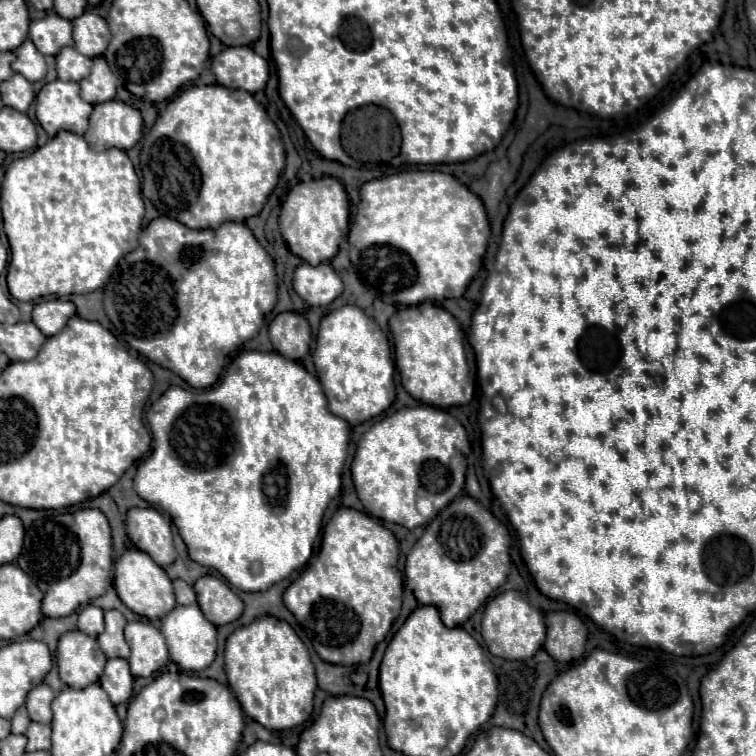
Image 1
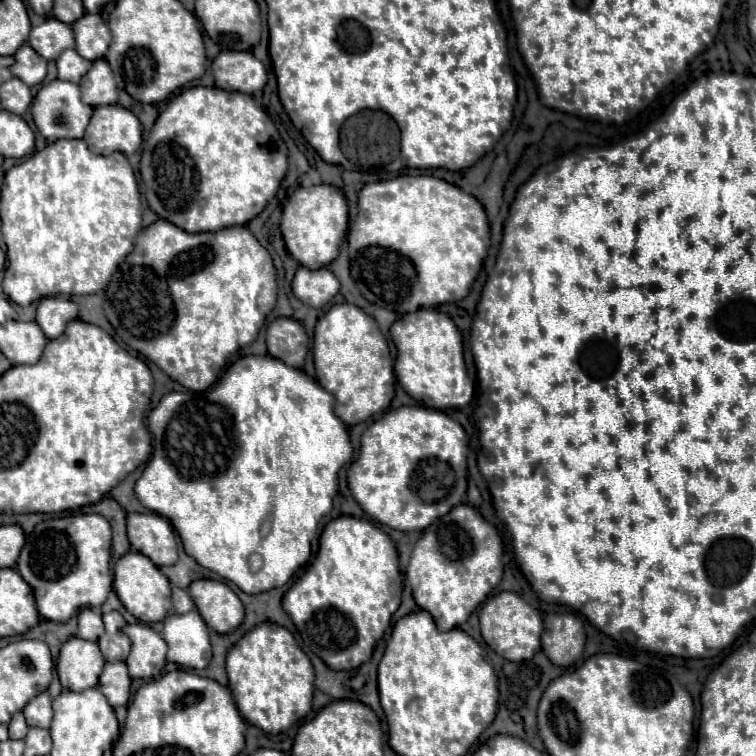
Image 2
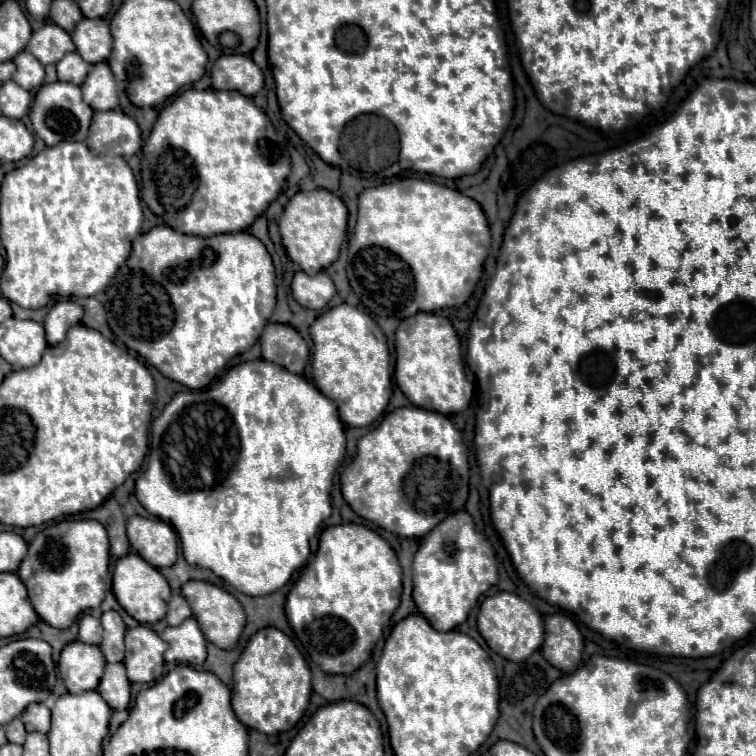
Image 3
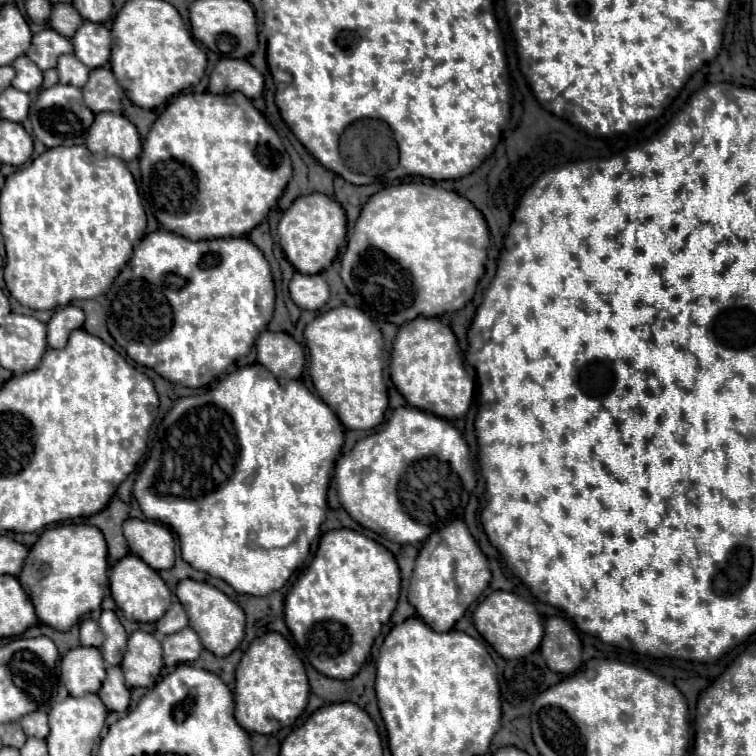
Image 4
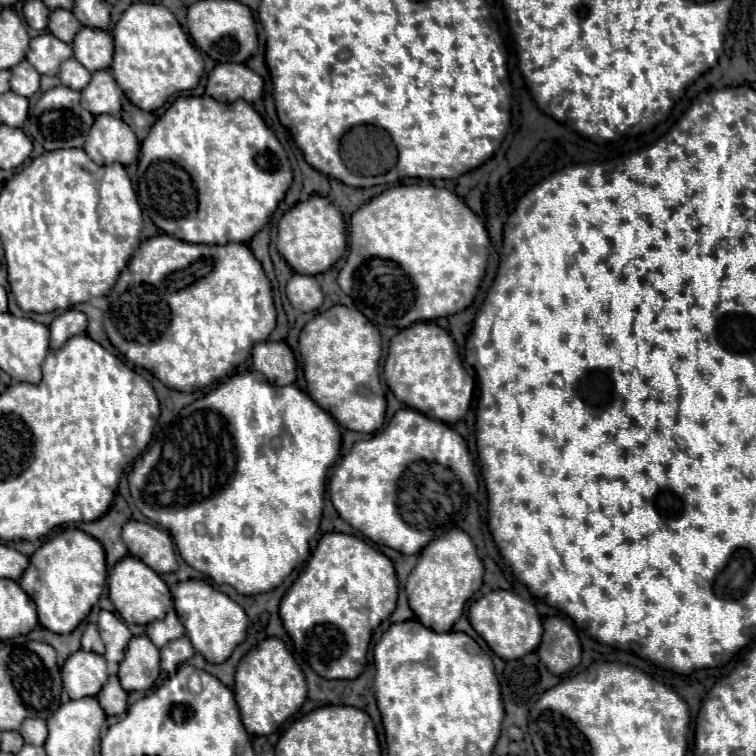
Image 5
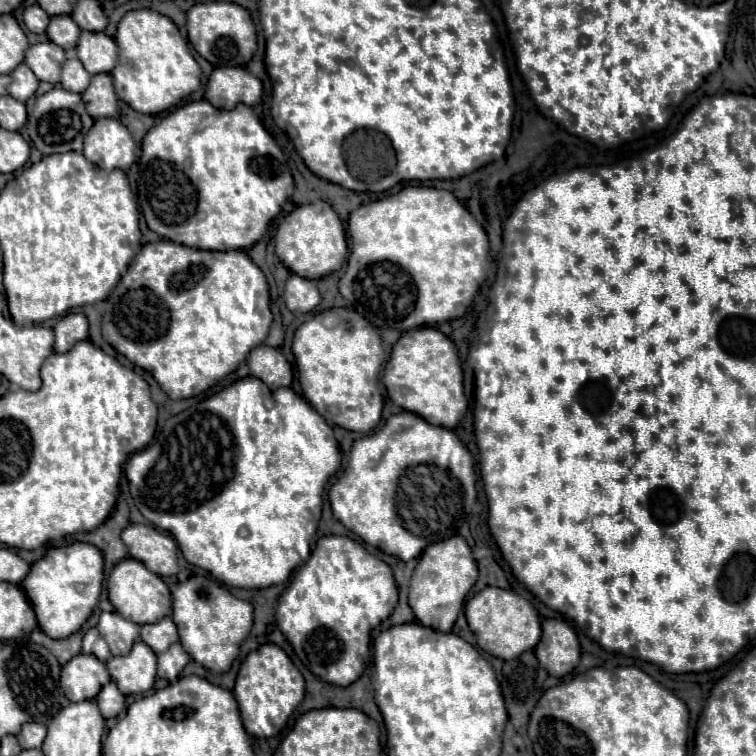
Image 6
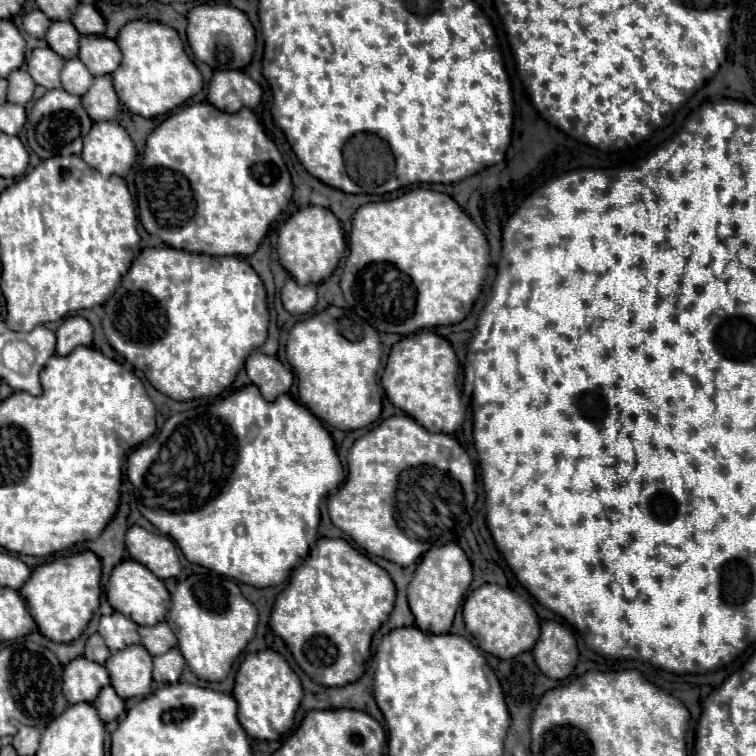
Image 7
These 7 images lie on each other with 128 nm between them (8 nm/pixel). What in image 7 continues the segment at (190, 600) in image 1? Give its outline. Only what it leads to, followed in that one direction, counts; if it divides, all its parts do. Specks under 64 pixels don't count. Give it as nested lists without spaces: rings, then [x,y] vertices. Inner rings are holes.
[[[160,622],[156,626],[140,626],[138,632],[142,638],[142,646],[148,648],[148,652],[152,656],[164,654],[164,652],[168,652],[168,648],[176,646],[176,636],[168,628],[166,622]]]

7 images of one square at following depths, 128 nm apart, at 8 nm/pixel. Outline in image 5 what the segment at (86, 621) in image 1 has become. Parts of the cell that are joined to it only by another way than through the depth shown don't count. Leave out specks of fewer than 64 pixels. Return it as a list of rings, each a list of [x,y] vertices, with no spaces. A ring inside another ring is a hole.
[[[88,624],[84,634],[82,634],[82,650],[88,650],[88,652],[96,652],[96,654],[104,654],[104,642],[98,634],[98,628],[96,624]]]

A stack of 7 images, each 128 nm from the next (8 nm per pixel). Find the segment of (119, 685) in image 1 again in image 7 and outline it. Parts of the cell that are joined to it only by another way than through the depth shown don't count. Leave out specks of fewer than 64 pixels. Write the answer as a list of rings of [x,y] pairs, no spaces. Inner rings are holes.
[[[112,686],[102,688],[100,696],[98,696],[92,704],[94,704],[94,708],[98,710],[102,722],[106,722],[106,724],[112,722],[112,720],[118,720],[118,718],[126,712],[126,704],[124,704],[124,700],[114,692]]]

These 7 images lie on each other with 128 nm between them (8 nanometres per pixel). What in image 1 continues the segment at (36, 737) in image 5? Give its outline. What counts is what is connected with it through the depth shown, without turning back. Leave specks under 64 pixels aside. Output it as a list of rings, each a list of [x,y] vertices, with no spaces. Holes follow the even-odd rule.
[[[38,684],[36,688],[32,688],[32,692],[28,692],[28,700],[26,700],[26,710],[30,714],[30,720],[50,724],[52,700],[54,700],[54,692],[50,690],[48,684]]]

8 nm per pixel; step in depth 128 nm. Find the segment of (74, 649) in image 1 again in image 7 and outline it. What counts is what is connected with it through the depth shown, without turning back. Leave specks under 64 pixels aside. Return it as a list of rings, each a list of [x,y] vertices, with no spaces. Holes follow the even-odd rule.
[[[84,656],[64,666],[64,696],[68,704],[94,702],[100,688],[108,684],[110,684],[110,678],[106,668]]]

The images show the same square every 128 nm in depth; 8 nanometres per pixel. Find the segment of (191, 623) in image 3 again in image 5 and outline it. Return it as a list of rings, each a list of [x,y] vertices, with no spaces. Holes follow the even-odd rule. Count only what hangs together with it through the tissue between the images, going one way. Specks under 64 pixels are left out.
[[[186,636],[166,644],[160,650],[160,668],[168,674],[174,674],[180,664],[184,664],[188,658],[194,656],[194,648]]]

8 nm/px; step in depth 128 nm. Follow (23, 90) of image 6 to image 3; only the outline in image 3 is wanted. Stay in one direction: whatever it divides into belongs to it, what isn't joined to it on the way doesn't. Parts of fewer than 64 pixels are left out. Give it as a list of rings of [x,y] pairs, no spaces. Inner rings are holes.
[[[20,52],[14,58],[16,64],[16,72],[12,76],[12,80],[16,84],[20,84],[24,90],[34,90],[40,88],[44,82],[44,66],[30,54],[30,52]]]

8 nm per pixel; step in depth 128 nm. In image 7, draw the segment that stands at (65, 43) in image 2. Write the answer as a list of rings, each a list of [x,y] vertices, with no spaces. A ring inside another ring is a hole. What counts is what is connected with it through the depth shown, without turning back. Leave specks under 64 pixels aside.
[[[36,48],[30,52],[26,70],[32,76],[32,80],[48,90],[60,88],[60,72],[64,66],[64,58],[58,56],[50,48]]]

